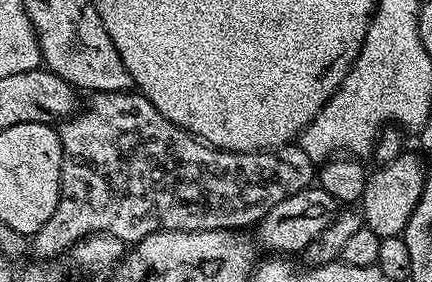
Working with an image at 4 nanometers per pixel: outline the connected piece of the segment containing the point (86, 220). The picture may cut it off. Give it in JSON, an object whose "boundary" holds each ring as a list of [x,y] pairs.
{"boundary":[[[122,91],[120,93],[95,93],[88,98],[89,106],[85,110],[74,112],[73,116],[60,122],[61,134],[61,194],[59,203],[55,207],[55,215],[43,223],[37,233],[32,234],[33,253],[37,259],[55,259],[60,253],[68,254],[73,246],[85,237],[93,234],[115,236],[124,243],[142,241],[147,235],[159,231],[211,231],[212,229],[227,229],[241,231],[244,225],[256,226],[283,199],[295,195],[299,191],[310,188],[315,181],[315,162],[303,151],[300,144],[290,143],[282,145],[279,149],[266,149],[259,153],[232,153],[226,149],[215,149],[205,144],[200,137],[194,137],[185,129],[171,123],[162,113],[154,107],[147,98],[136,91]]]}

